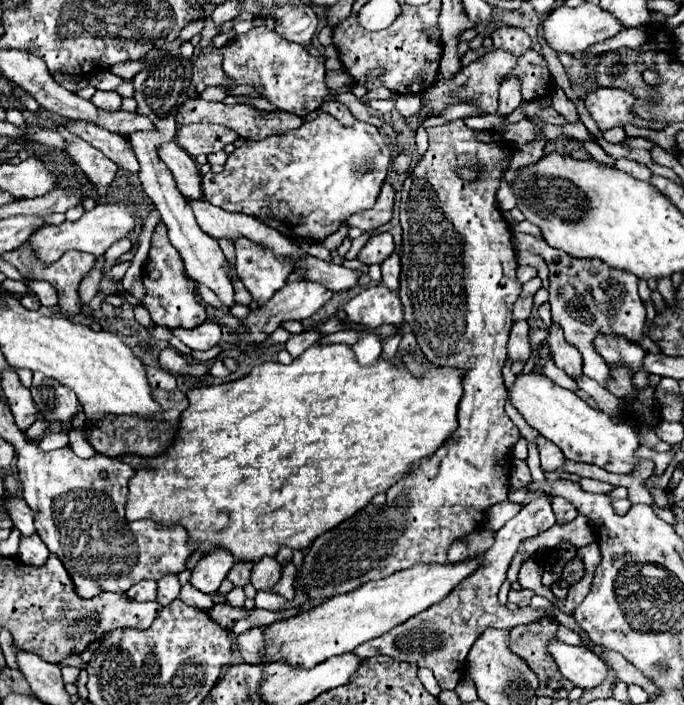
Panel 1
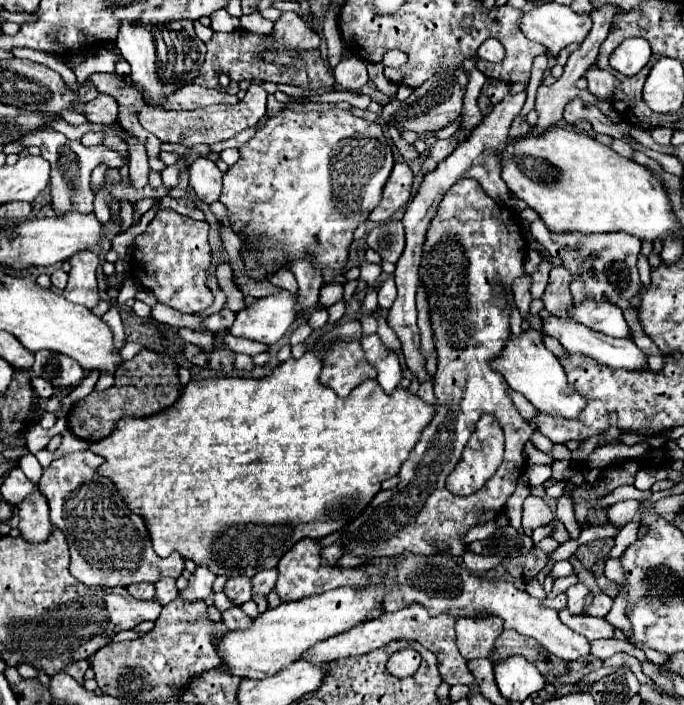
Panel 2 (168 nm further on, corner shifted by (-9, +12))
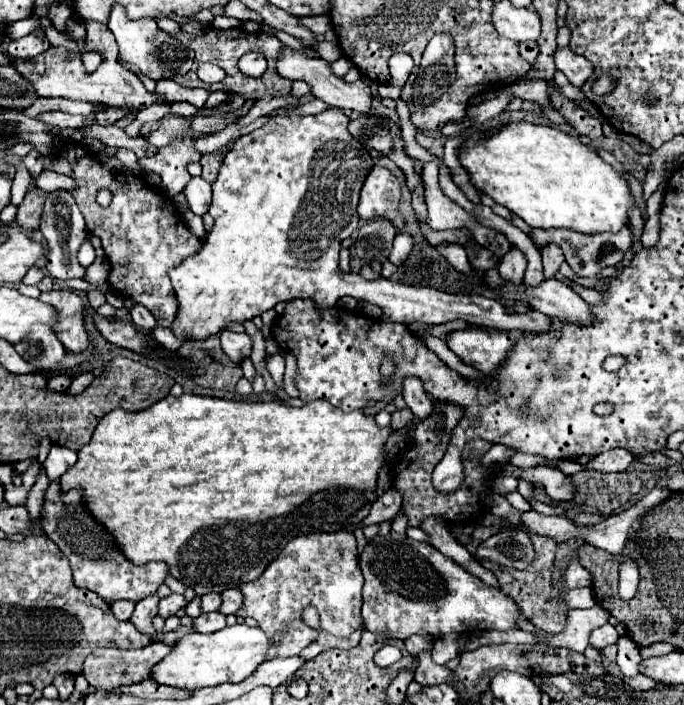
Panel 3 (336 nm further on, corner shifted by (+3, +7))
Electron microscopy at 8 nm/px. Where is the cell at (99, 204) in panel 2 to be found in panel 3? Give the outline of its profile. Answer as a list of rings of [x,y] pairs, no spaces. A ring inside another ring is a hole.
[[[86,237],[86,241],[82,243],[82,247],[80,247],[80,251],[78,251],[78,261],[80,261],[80,265],[82,267],[88,267],[88,265],[92,265],[92,261],[94,261],[94,247],[92,247],[92,243],[90,243],[90,237]]]

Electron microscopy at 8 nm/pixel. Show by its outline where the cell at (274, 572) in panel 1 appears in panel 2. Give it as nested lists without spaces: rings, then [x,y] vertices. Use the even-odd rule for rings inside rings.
[[[262,570],[262,572],[258,572],[258,574],[252,578],[252,592],[254,592],[254,594],[268,596],[270,590],[274,588],[276,576],[278,576],[276,570]]]

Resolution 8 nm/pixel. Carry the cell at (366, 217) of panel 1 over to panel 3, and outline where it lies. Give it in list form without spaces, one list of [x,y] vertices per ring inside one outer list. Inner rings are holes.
[[[374,165],[360,193],[358,215],[362,219],[388,217],[396,223],[400,231],[404,229],[404,219],[398,213],[398,201],[400,201],[400,183],[396,175],[392,175],[386,167]]]

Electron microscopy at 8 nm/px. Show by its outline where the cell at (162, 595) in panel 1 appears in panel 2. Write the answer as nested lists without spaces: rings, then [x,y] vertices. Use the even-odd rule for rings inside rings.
[[[164,578],[164,580],[156,582],[154,588],[156,588],[154,600],[158,600],[162,606],[166,606],[168,602],[178,598],[178,588],[176,588],[176,580],[174,578]]]

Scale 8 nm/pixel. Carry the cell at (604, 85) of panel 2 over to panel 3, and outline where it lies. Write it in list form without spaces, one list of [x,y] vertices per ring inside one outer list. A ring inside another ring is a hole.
[[[568,47],[556,49],[556,53],[558,53],[556,67],[568,77],[568,81],[574,87],[582,87],[586,83],[586,79],[594,73],[594,67],[584,57],[572,53]]]

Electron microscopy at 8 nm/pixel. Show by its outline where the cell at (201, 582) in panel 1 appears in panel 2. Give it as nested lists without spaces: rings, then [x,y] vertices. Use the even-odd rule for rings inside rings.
[[[198,566],[196,572],[188,578],[188,586],[180,592],[180,598],[182,600],[204,600],[212,594],[212,582],[214,582],[214,574],[204,568],[204,566]]]

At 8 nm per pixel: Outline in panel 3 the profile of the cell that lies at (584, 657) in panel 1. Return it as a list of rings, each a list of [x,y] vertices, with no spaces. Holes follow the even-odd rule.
[[[376,535],[360,555],[360,569],[364,575],[364,605],[362,617],[364,627],[372,633],[388,633],[392,639],[406,639],[410,635],[432,635],[440,637],[448,631],[472,633],[472,631],[510,631],[520,629],[518,623],[524,619],[520,607],[496,587],[486,585],[466,569],[456,565],[450,557],[442,555],[428,543],[414,541],[406,535]]]

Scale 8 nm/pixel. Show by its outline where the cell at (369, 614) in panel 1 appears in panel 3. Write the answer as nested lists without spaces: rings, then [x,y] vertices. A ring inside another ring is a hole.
[[[236,623],[214,633],[190,633],[176,643],[170,657],[160,661],[160,665],[152,669],[152,677],[160,683],[182,689],[202,689],[220,683],[240,683],[246,677],[250,677],[258,669],[258,665],[266,661],[270,647],[274,647],[274,641],[270,641],[260,627],[250,627],[246,623]]]

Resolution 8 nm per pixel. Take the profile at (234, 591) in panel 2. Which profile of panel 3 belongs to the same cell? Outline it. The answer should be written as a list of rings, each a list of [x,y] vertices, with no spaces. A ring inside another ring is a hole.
[[[208,593],[208,595],[202,595],[202,611],[204,613],[210,613],[210,611],[218,611],[220,605],[222,605],[222,593]]]

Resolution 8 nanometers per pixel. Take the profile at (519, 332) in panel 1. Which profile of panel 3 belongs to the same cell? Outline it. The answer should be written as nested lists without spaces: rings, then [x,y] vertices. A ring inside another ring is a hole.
[[[510,249],[500,265],[498,265],[498,271],[500,271],[500,277],[512,285],[522,285],[522,275],[524,275],[524,269],[526,269],[526,257],[516,251],[516,249]]]

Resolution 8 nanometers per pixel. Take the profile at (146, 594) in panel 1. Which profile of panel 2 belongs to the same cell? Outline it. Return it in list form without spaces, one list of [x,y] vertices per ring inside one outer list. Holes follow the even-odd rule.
[[[140,582],[140,584],[130,584],[128,586],[130,596],[134,596],[136,600],[152,600],[154,598],[154,586]]]

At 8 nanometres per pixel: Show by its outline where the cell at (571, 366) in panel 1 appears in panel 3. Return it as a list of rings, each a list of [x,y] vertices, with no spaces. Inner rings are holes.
[[[546,245],[542,249],[542,259],[544,259],[544,277],[554,279],[554,275],[558,273],[558,267],[564,261],[564,255],[562,255],[560,247],[558,245]]]

